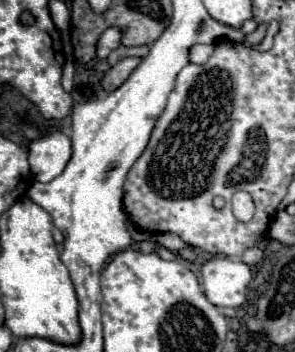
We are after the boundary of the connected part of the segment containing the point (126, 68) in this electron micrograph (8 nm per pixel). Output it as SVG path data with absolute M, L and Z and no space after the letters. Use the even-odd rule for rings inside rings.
M127 57L127 59L123 59L123 61L119 61L115 67L111 67L109 71L107 71L107 75L103 77L103 81L101 81L101 85L103 85L103 89L107 89L107 91L115 91L129 75L131 75L131 71L137 67L141 63L141 59L139 57Z

